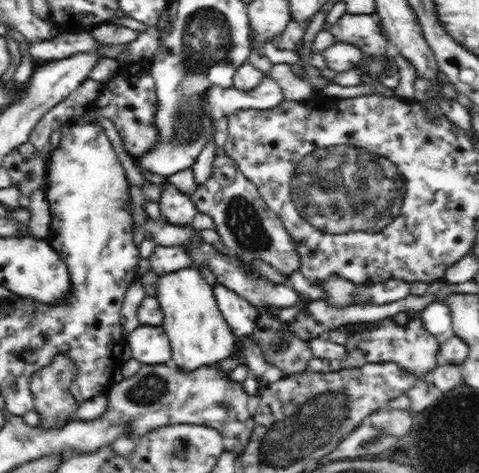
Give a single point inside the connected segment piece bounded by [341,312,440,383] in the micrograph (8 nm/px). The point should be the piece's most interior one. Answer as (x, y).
(410, 345)

